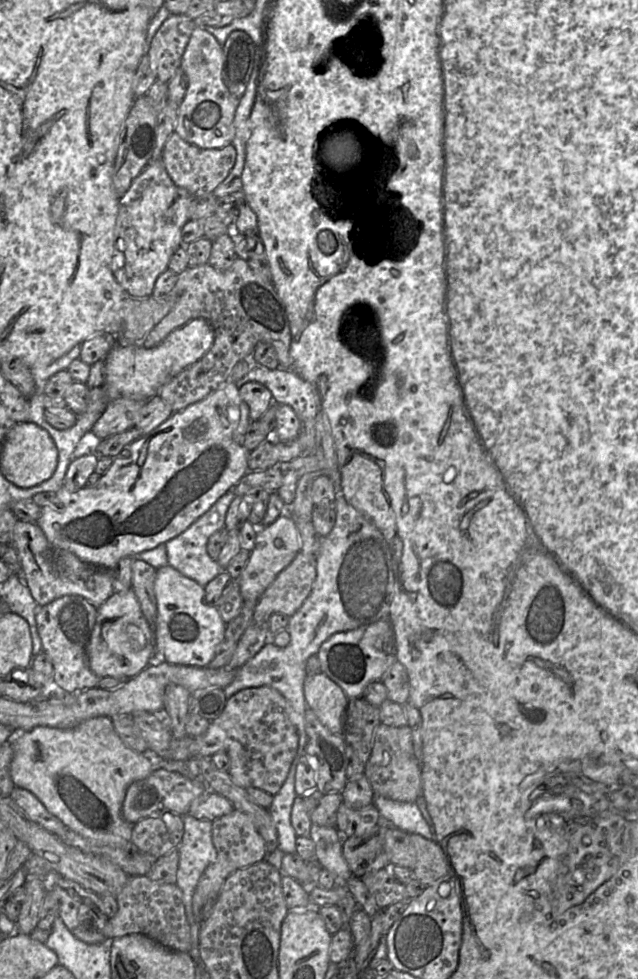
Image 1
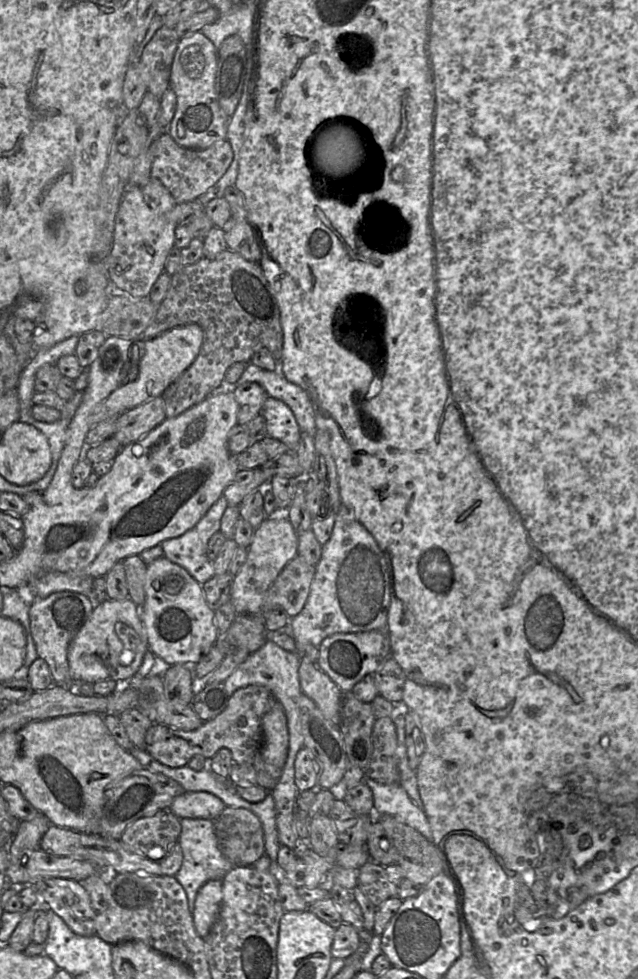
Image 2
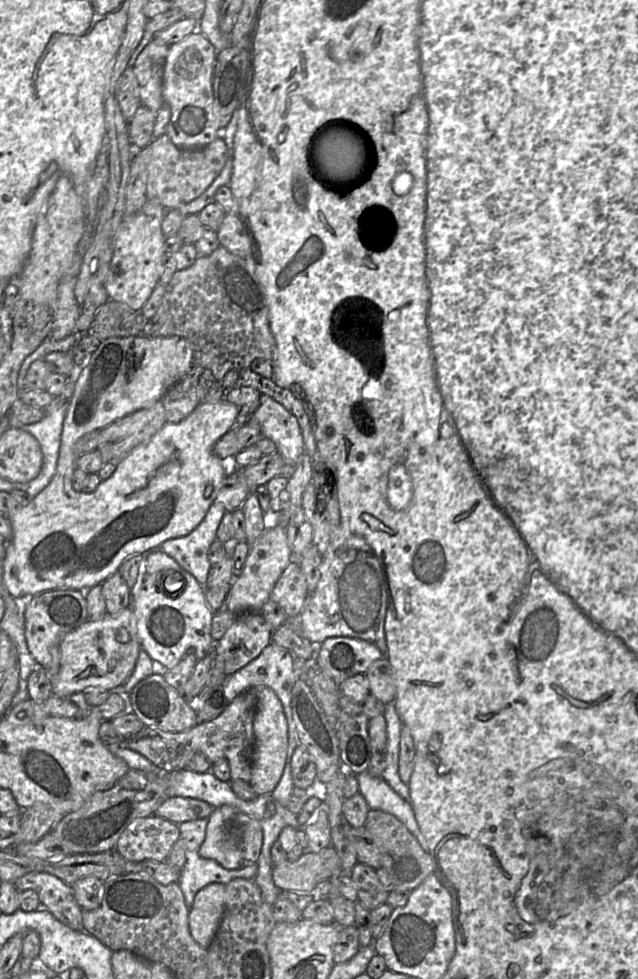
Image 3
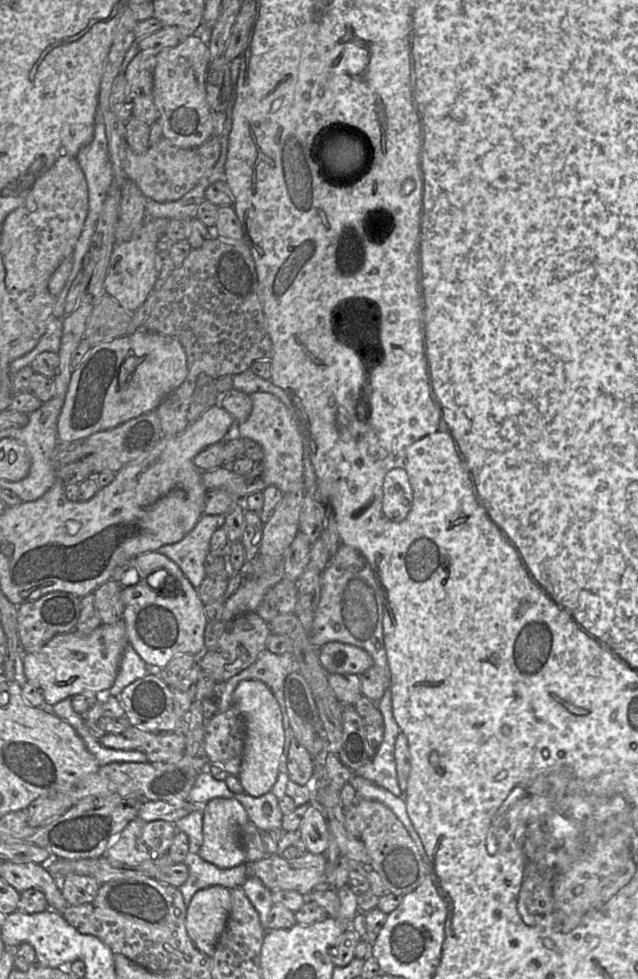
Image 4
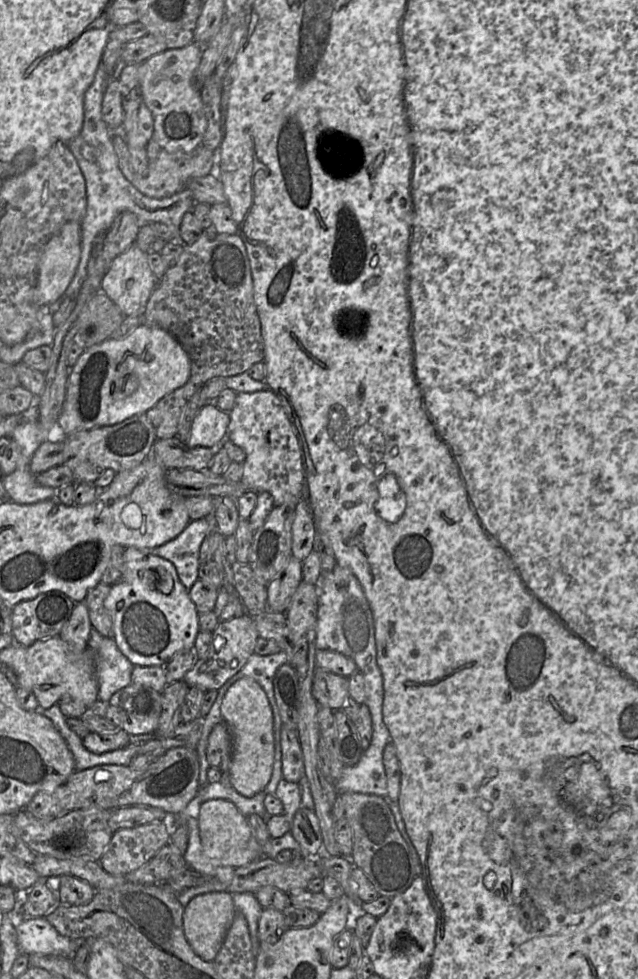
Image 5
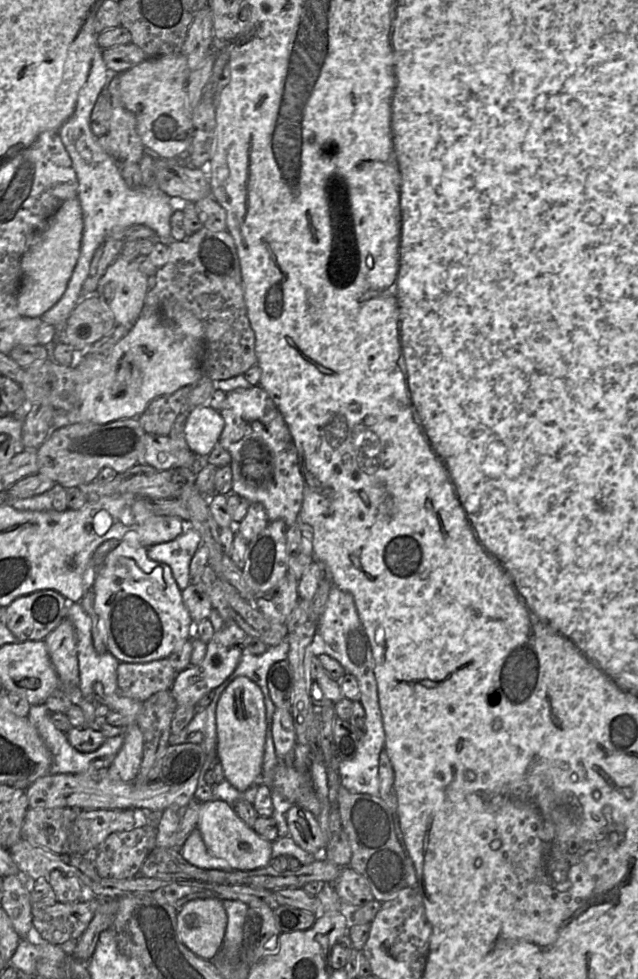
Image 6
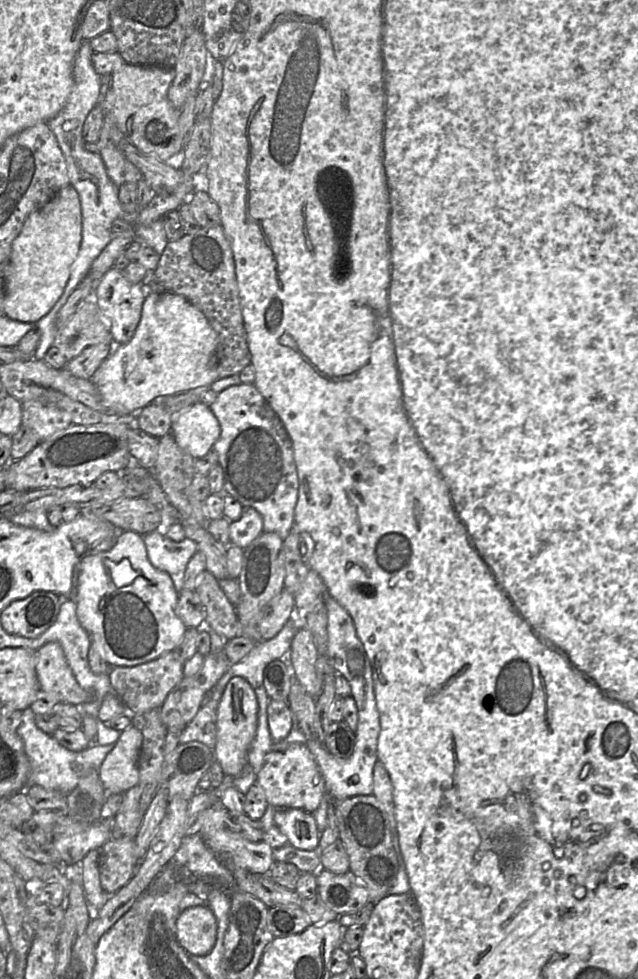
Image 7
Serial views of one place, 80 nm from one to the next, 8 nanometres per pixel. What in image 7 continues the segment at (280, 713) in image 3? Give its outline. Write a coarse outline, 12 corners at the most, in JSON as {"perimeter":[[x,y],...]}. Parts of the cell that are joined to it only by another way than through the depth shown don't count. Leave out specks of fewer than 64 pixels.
{"perimeter":[[231,678],[218,705],[215,759],[236,777],[248,765],[257,696]]}

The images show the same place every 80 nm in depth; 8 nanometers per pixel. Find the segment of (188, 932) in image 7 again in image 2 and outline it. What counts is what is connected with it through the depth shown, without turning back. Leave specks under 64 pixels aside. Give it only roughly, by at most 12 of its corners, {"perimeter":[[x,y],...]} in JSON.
{"perimeter":[[221,880],[198,891],[192,918],[203,939],[218,918]]}

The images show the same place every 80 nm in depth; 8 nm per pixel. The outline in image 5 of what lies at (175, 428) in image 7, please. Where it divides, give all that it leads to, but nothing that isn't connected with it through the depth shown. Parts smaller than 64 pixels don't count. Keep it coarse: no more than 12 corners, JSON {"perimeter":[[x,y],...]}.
{"perimeter":[[207,403],[186,445],[214,449],[226,438],[228,412]]}

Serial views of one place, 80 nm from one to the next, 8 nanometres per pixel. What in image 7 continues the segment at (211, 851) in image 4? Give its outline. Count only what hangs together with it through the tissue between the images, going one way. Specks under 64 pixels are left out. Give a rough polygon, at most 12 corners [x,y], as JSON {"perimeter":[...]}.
{"perimeter":[[227,809],[207,811],[201,836],[252,874],[265,874],[273,848],[237,832]]}

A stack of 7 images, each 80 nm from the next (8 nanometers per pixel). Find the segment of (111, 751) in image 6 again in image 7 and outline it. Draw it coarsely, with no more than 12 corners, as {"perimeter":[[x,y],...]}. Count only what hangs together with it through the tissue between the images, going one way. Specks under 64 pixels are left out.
{"perimeter":[[22,710],[17,734],[39,785],[68,795],[98,772],[115,744],[75,752],[40,730]]}

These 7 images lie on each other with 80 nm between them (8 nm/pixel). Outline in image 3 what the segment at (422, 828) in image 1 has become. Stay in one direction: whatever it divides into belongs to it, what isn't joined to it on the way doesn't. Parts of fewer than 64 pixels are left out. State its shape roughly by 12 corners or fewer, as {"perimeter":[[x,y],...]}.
{"perimeter":[[356,774],[370,809],[394,815],[428,852],[411,804],[382,778]]}

